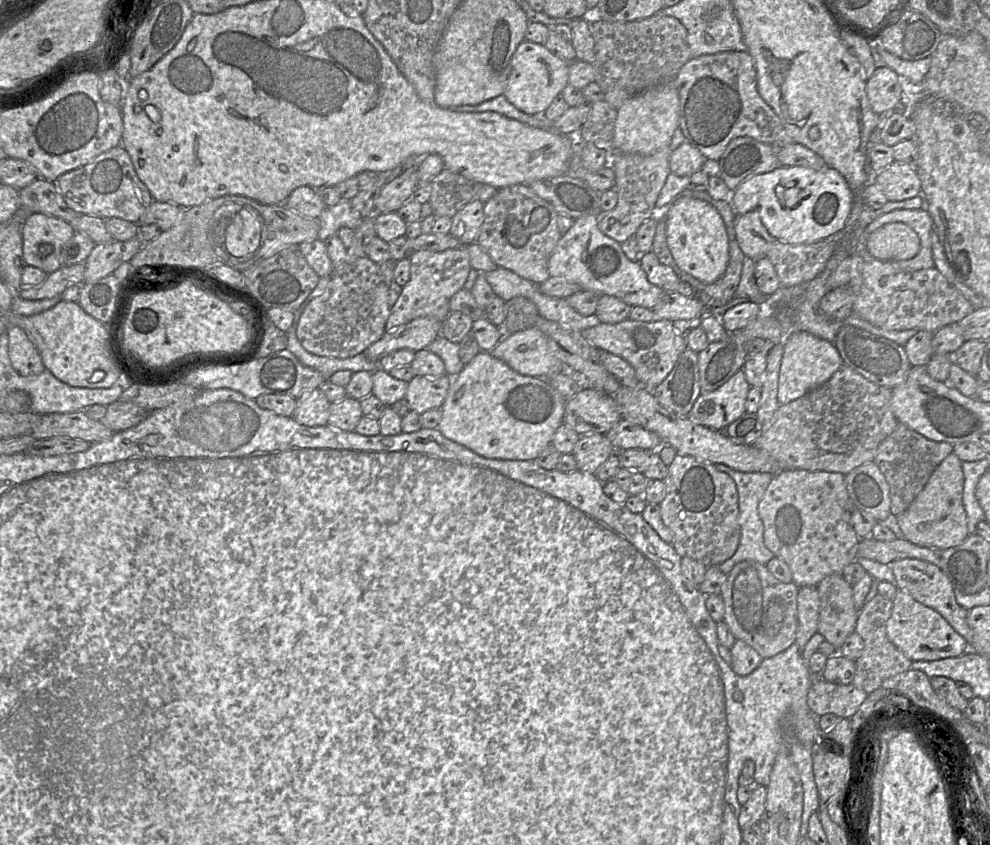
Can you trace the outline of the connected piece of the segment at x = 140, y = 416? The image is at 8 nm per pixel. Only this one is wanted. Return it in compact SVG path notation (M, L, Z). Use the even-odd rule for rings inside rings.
M117 400L107 406L106 415L100 421L113 432L120 432L138 425L150 412L132 402Z

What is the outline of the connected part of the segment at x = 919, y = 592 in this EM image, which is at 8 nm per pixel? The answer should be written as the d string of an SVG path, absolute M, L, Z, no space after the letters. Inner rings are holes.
M920 559L897 560L890 564L890 568L895 577L894 581L895 585L899 589L903 589L906 592L908 592L910 596L916 601L932 608L933 610L937 611L940 615L942 615L947 620L947 622L955 629L955 631L957 631L962 637L965 638L965 640L968 643L968 649L969 649L969 644L971 644L972 641L972 631L968 624L969 610L966 610L957 603L953 585L950 579L947 577L947 575L936 565Z

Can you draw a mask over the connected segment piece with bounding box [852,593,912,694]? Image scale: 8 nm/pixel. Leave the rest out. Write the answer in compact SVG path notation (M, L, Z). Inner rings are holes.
M877 593L859 610L855 631L863 639L864 648L855 660L856 671L852 684L868 694L881 687L887 678L909 670L912 664L887 636L886 623L891 616L892 602Z

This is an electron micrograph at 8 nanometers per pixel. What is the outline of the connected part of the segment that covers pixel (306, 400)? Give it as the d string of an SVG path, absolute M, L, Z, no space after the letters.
M318 388L302 393L296 399L296 408L292 417L305 426L323 426L328 424L330 401Z

